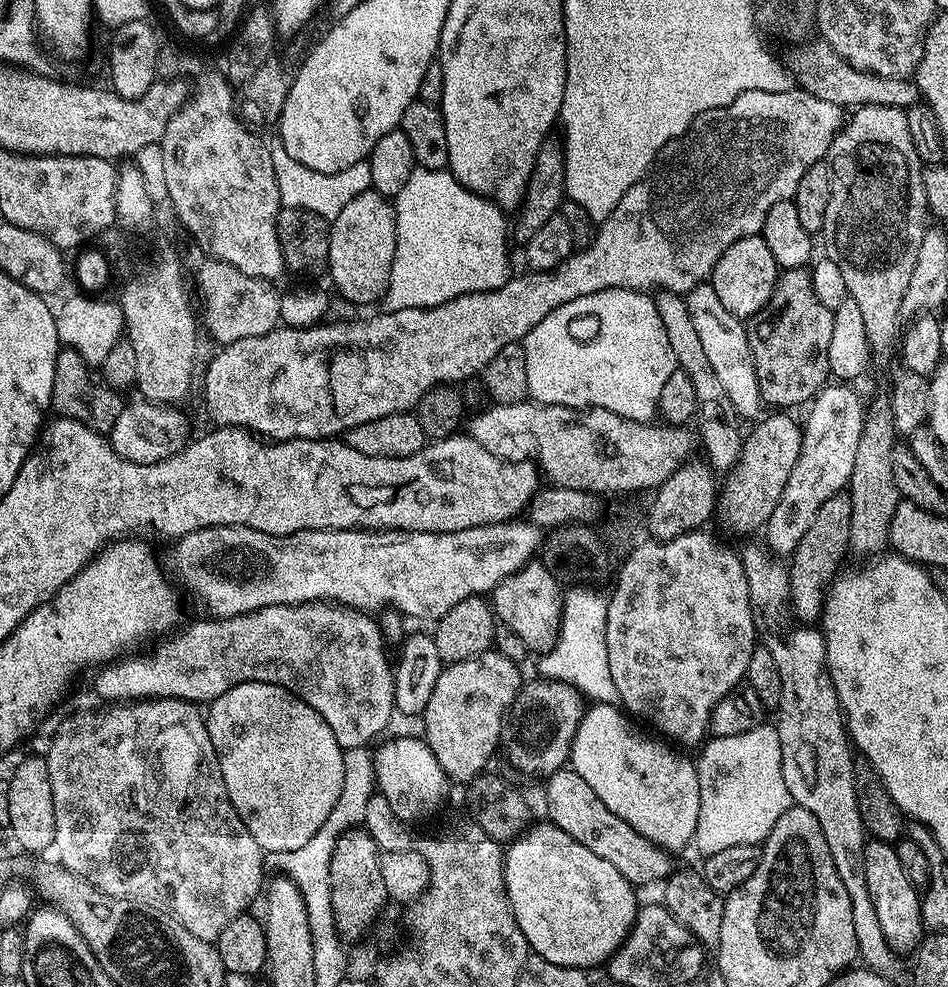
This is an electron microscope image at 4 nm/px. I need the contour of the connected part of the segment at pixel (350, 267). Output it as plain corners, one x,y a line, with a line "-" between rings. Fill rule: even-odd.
374,191
358,194
342,206
342,214
331,220
330,254
328,255
327,275
332,275
332,284
352,304
372,304
379,301
388,290
388,279
396,253
396,210
393,201
387,196

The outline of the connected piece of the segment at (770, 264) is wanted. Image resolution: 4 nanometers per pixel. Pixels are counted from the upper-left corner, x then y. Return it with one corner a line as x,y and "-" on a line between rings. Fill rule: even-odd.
763,235
738,238
734,246
729,246
718,258
710,277
710,283
714,294
722,301
722,306
730,310
738,319
747,321
754,318
770,302
774,294
774,286
780,278
782,269
777,264
774,254
770,252
770,246
766,246

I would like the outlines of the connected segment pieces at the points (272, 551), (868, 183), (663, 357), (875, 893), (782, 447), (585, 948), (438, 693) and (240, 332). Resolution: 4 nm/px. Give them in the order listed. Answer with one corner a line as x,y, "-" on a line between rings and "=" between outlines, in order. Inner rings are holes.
517,518
511,522
505,522
502,524
487,524
486,526
474,526
473,528
467,528
466,530
458,530
457,532
402,532
399,528
385,528
383,530
365,530
363,528
327,528
326,530
310,530
309,532
295,532
294,534
290,534
289,536
275,536
274,534
266,534
265,532
259,532
258,530
254,530
253,528
247,528
246,526
238,526
235,524
234,526
214,526
213,528
203,528
202,530
194,530
190,534
186,534
185,536
179,537
175,541
176,544
172,549
168,552
168,564
166,560
166,568
169,573
174,577
176,575
175,583
179,585
181,589
185,588
186,591
189,592
190,595
193,596
194,599
197,600
198,603
201,604
202,607
205,608
207,615
212,618
219,618
225,620
226,618
234,618
235,616
241,616
242,614
250,614
251,612
257,612
258,610
262,610
266,606
282,606
283,604
315,604
317,602
331,602
333,604
339,604
345,608
356,608
359,612
367,612
369,614
379,613
384,609
392,609
405,617
411,618
413,616
416,620
429,620
429,622
435,622
440,619
441,616
446,614
446,610
454,610
454,606
458,606
458,602
462,602
466,598
470,598
471,596
479,596
481,594
491,593
492,589
498,587
500,583
510,574
514,574
517,572
519,568
524,567
525,564
529,563
533,559
532,556
541,551
542,545
546,539
545,533
542,531
537,524
529,524
527,519
=
873,104
855,109
845,119
843,128
832,143
830,163
834,170
834,182
830,206
826,206
826,222
822,233
823,255
832,260
838,270
842,270
848,295
854,302
858,302
862,310
873,357
877,361
888,360
897,351
902,336
902,298
906,294
906,286
910,286
914,262
918,262
918,246
922,246
922,238
930,224
924,185
926,165
918,150
914,150
907,111
894,106
=
607,288
594,294
586,294
586,298
574,298
574,302
566,302
566,306
558,306
530,334
524,337
524,353
526,354
526,378
528,379
528,394
538,404
561,404
567,408
605,408
622,418
630,414
630,406
624,398
620,398
620,388
616,382
626,380
666,380
670,374
678,370
675,354
662,354
662,342
666,339
666,326
662,326
662,318
656,309
656,301
651,295
631,288
-
578,312
596,312
602,320
606,320
606,334
610,332
610,338
600,340
600,354
608,356
604,360
592,360
592,364
586,364
586,358
590,358
590,350
570,350
569,318
-
638,334
638,346
636,350
630,350
632,338
-
622,348
622,354
614,358
614,350
-
604,370
620,370
624,374
606,374
=
869,839
864,846
864,865
870,898
874,901
874,910
878,914
882,934
886,934
886,942
890,942
897,954
911,953
926,932
924,919
920,916
921,893
912,885
910,878
906,878
906,870
902,870
902,862
898,862
895,847
889,841
=
784,410
769,411
769,416
755,421
756,429
744,438
744,449
740,451
740,461
731,472
727,473
725,482
718,492
718,520
732,532
759,533
765,527
774,510
778,506
778,498
782,498
782,490
786,490
786,480
790,478
790,470
798,462
798,454
802,450
801,421
795,420
792,414
=
533,823
527,832
507,845
504,853
505,888
513,916
535,955
558,966
593,970
608,961
630,934
638,911
637,889
622,878
622,874
618,874
618,869
610,866
606,858
590,854
582,842
574,842
574,838
570,838
570,834
557,824
543,823
=
495,650
441,667
438,682
434,682
434,694
430,694
430,702
426,702
426,710
422,713
422,721
424,720
422,736
430,750
434,752
434,756
438,758
438,763
449,781
456,783
457,780
461,786
467,785
487,769
484,767
491,762
492,755
498,752
501,747
500,731
504,729
506,713
522,687
520,668
521,665
517,661
506,658
=
204,258
196,272
196,284
204,295
202,324
217,340
217,345
233,344
242,338
254,338
273,332
281,323
280,292
269,281
242,274
230,262

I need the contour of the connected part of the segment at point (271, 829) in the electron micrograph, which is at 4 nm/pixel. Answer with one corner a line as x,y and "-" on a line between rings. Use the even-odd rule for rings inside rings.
251,680
226,690
226,694
211,701
206,708
206,719
210,742
214,742
222,766
226,794
230,794
234,810
238,810
260,851
267,854
298,850
298,846
310,842
310,838
318,834
318,826
330,818
330,810
334,810
338,794
342,794
344,777
344,749
338,746
338,738
334,738
334,730
326,726
322,714
282,686

